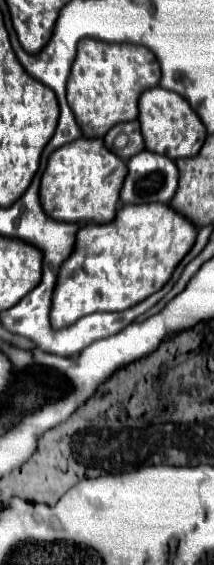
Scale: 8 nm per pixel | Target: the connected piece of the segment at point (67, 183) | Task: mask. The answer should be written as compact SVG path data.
M79 137L51 153L41 175L39 199L43 211L55 221L67 223L109 223L115 217L121 181L125 179L125 161L105 149L103 139Z

